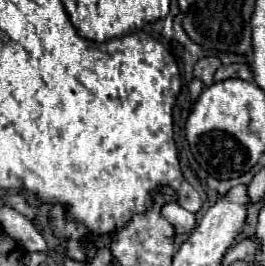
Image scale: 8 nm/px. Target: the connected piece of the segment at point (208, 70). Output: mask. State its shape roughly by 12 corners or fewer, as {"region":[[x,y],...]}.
{"region":[[215,56],[201,58],[193,68],[193,76],[203,84],[213,84],[213,74],[221,60]]}

